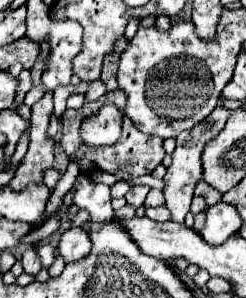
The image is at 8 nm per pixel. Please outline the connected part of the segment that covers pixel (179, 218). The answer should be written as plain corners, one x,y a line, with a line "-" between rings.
216,106
216,110
200,124
196,124
192,130
180,134
176,138
176,152
172,154
172,166
168,168
166,176
164,176
164,206
170,210
170,220
172,222
184,222
184,216
190,210
190,202
194,198
194,186
198,184
198,180
202,178
202,168
200,168
200,154
204,150
204,142
212,140
226,124
226,120
230,118
230,110
224,110
222,106

